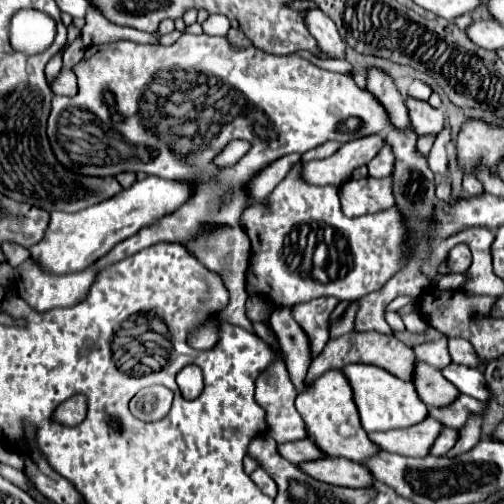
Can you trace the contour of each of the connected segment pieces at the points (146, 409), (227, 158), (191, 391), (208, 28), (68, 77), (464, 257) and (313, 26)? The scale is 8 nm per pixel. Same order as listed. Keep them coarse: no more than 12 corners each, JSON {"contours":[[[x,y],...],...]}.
{"contours":[[[165,387],[141,389],[129,403],[141,421],[163,419],[173,401]],[[231,141],[215,159],[219,167],[235,165],[249,143]],[[185,367],[177,385],[185,399],[195,399],[203,391],[199,367]],[[209,15],[203,31],[209,35],[227,35],[229,19]],[[71,69],[61,73],[51,83],[57,95],[77,95],[77,77]],[[467,245],[449,251],[451,273],[465,273],[471,265]],[[321,9],[307,21],[319,49],[329,59],[345,57],[345,41]]]}

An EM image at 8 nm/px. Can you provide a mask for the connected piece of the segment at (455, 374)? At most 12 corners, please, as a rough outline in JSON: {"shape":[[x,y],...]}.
{"shape":[[449,363],[441,371],[459,393],[489,399],[483,373]]}

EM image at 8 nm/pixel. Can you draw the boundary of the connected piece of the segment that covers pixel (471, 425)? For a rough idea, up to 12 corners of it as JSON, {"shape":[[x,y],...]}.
{"shape":[[469,415],[451,455],[469,451],[481,439],[481,415]]}

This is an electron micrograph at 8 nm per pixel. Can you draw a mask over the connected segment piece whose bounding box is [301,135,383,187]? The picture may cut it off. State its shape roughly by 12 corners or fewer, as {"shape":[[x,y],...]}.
{"shape":[[379,135],[303,163],[307,183],[341,187],[383,147]]}

